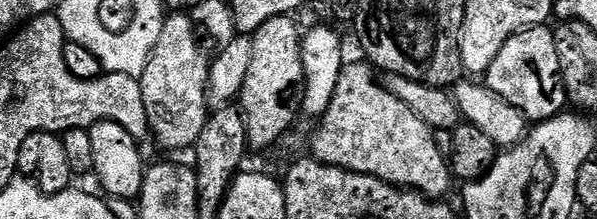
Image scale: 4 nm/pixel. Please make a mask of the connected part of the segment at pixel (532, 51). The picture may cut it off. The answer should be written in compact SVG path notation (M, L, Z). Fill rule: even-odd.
M550 26L530 27L528 31L519 31L511 35L509 41L493 57L493 65L485 73L485 86L493 93L497 93L509 105L513 105L524 117L531 121L554 119L568 106L567 91L563 87L563 75L561 65L557 61L557 45L555 44L555 32Z

